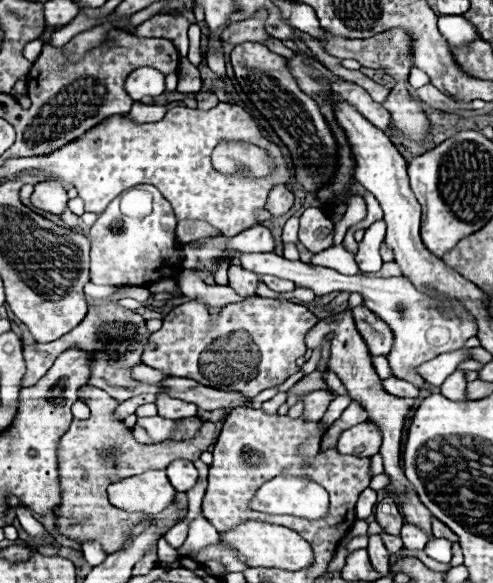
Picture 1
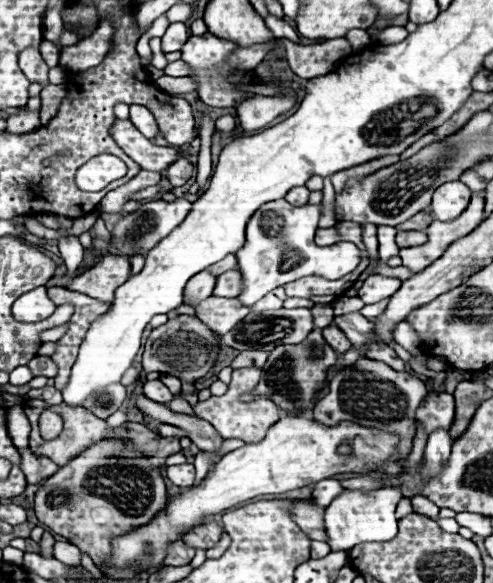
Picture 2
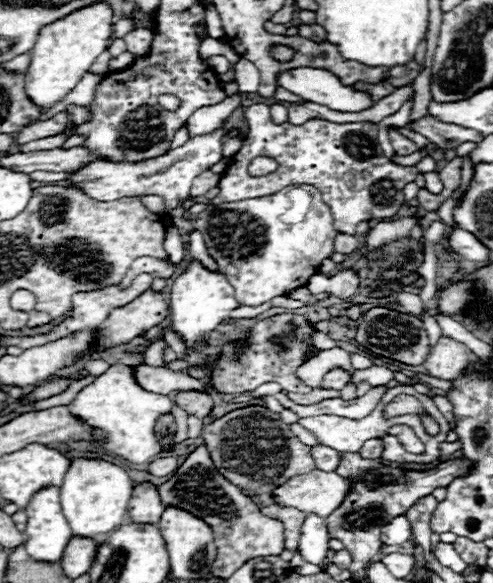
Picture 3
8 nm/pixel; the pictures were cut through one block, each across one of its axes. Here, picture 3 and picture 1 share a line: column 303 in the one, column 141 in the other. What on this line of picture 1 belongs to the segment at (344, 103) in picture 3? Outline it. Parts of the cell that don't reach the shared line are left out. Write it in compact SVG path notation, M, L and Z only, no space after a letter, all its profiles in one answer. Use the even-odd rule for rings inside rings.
M138 68L126 78L126 92L134 100L142 96L160 96L164 90L164 74L156 68Z

